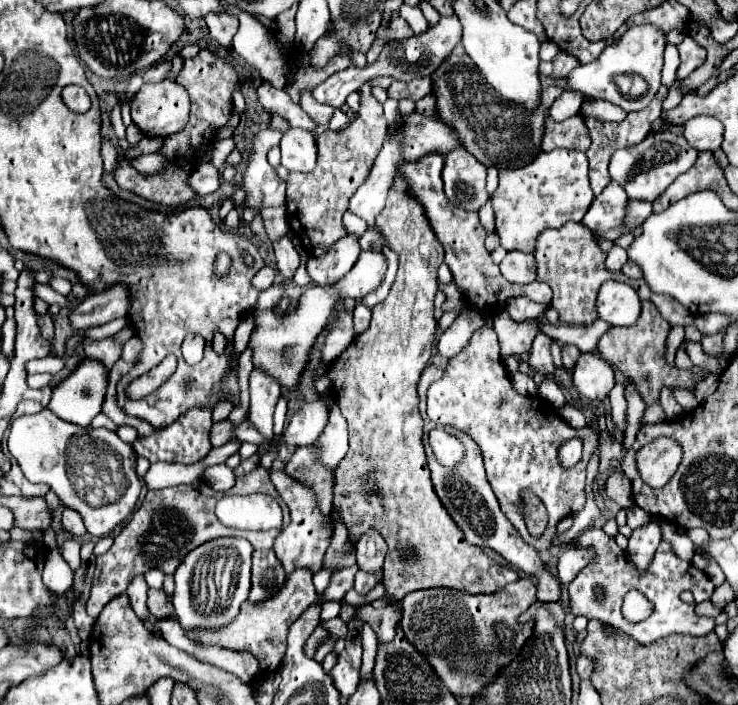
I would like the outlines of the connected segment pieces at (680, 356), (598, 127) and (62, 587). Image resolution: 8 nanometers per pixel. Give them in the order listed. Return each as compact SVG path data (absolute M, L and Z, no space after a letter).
M685 340L680 345L675 356L676 367L683 370L690 370L693 367L692 362L685 350Z
M645 110L631 112L623 122L603 122L597 118L585 118L589 128L589 136L593 140L591 148L587 150L589 158L589 180L593 194L599 196L601 190L611 182L609 176L609 160L617 148L629 148L639 144L637 132L645 134Z
M53 548L45 554L45 570L43 570L43 582L49 590L63 594L73 584L73 570L61 556L59 548Z

